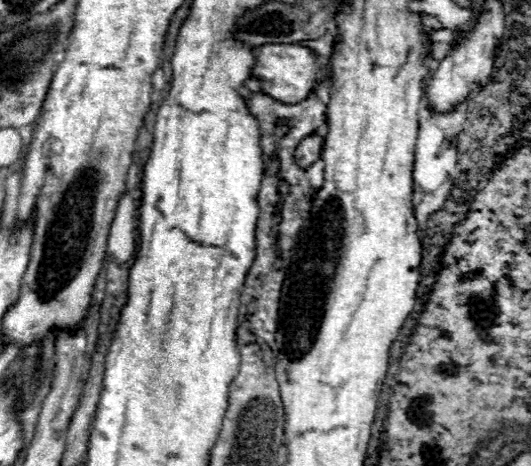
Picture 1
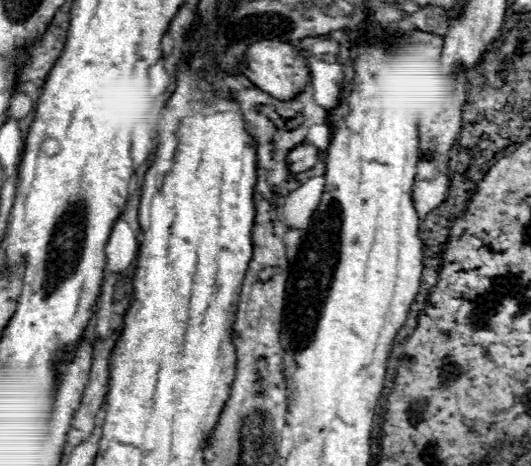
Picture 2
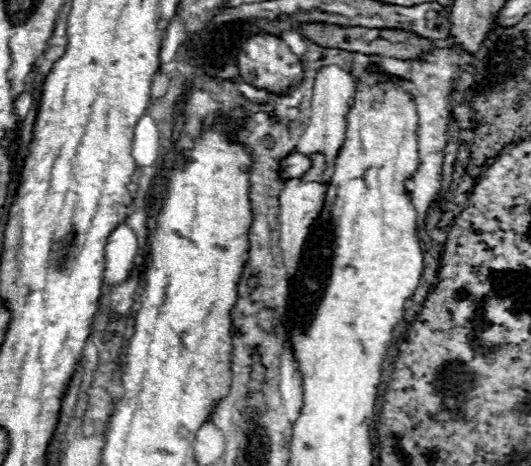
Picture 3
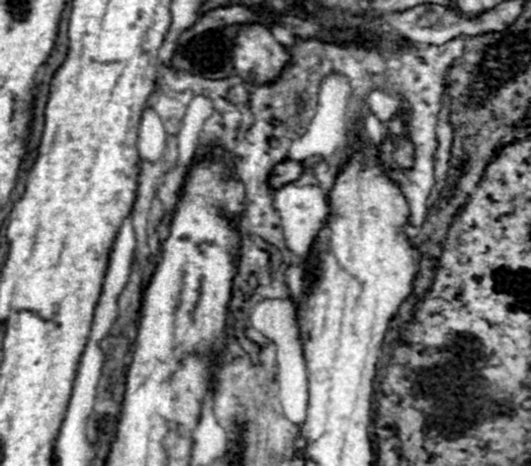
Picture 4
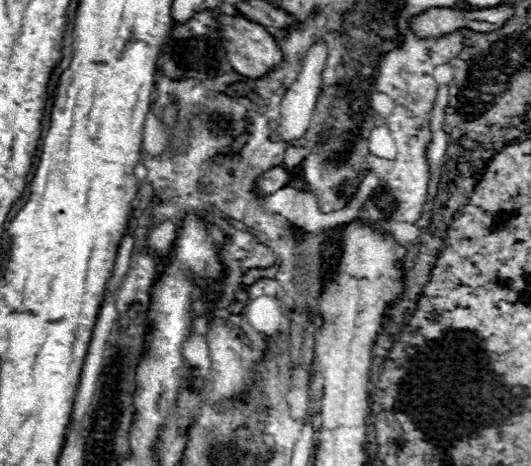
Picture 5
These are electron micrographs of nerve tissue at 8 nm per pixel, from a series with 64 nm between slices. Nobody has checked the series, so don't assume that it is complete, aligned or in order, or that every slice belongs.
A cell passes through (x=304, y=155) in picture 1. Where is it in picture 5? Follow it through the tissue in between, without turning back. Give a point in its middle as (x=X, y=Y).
(x=274, y=179)

